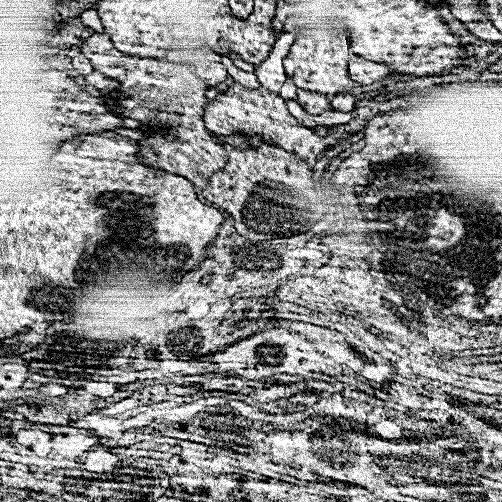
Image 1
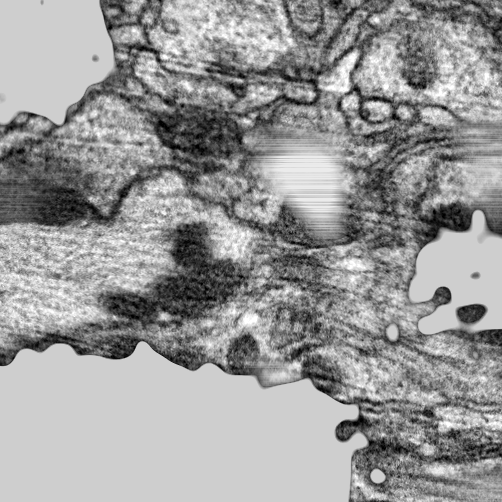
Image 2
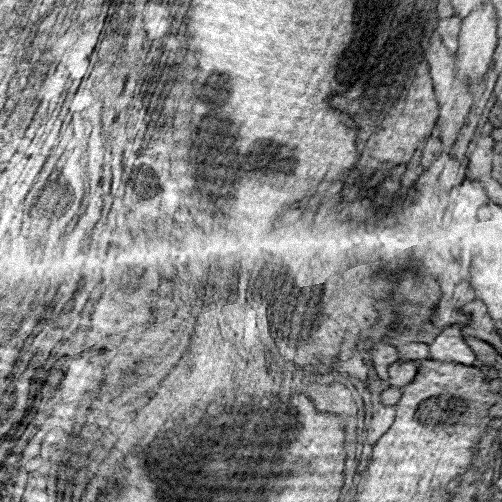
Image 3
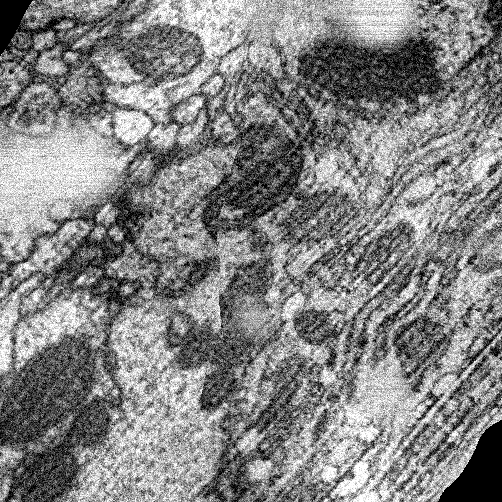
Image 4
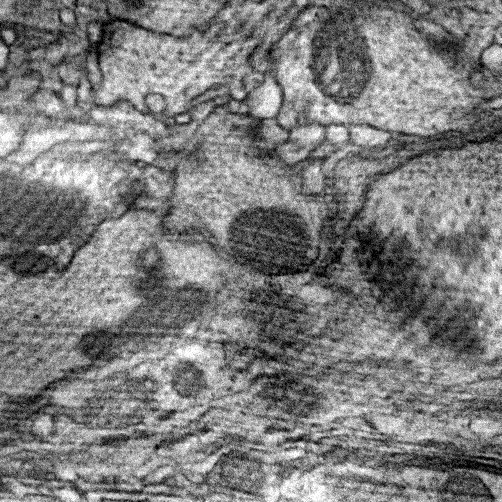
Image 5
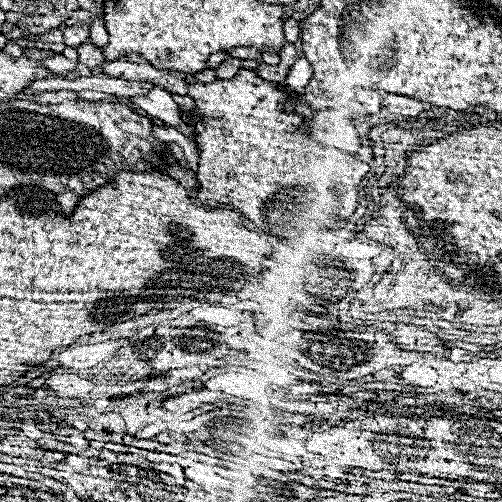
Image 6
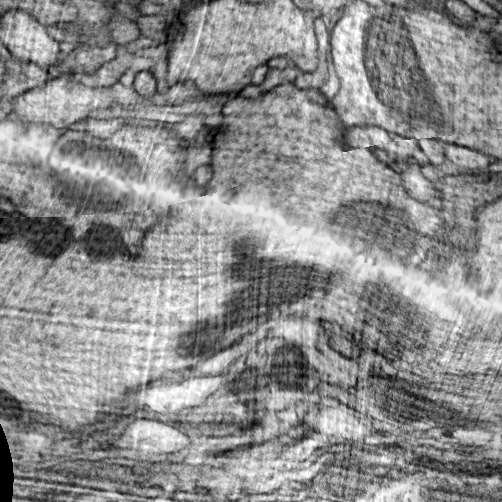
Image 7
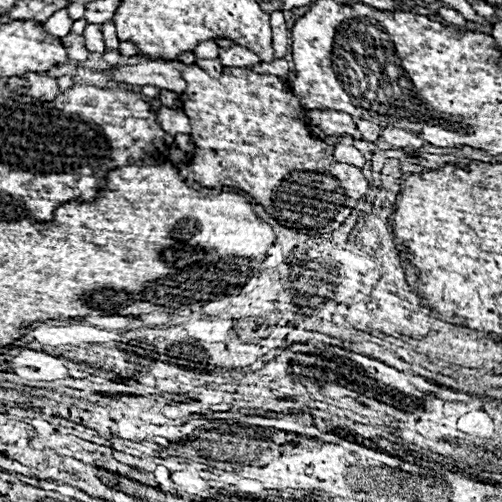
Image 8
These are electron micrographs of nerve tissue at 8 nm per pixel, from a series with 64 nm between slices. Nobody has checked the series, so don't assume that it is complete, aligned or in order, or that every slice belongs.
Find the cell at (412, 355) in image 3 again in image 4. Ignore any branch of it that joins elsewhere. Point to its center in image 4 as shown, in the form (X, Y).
(162, 139)

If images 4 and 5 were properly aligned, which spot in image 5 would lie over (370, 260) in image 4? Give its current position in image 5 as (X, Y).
(266, 386)

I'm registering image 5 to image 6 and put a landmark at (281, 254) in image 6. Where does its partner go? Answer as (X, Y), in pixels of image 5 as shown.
(248, 276)

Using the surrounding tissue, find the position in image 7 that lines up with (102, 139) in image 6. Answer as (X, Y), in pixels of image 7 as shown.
(133, 171)

